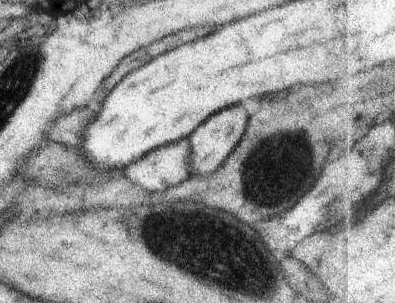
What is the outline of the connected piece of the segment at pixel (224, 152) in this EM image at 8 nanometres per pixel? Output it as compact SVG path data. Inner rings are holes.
M234 105L207 118L188 137L191 142L191 176L213 173L236 148L248 128L248 113L242 105Z

